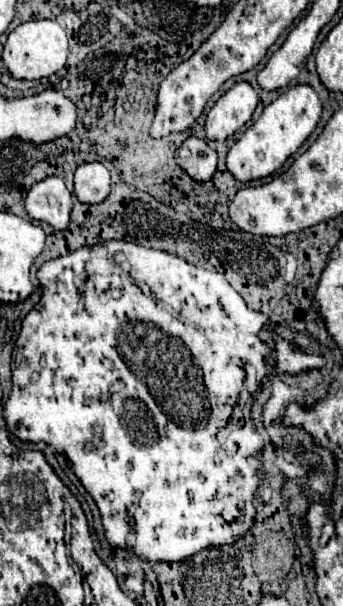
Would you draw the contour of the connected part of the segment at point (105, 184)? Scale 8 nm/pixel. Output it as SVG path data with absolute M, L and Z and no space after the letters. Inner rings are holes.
M101 162L81 164L75 170L75 196L83 204L101 204L109 196L109 170Z

